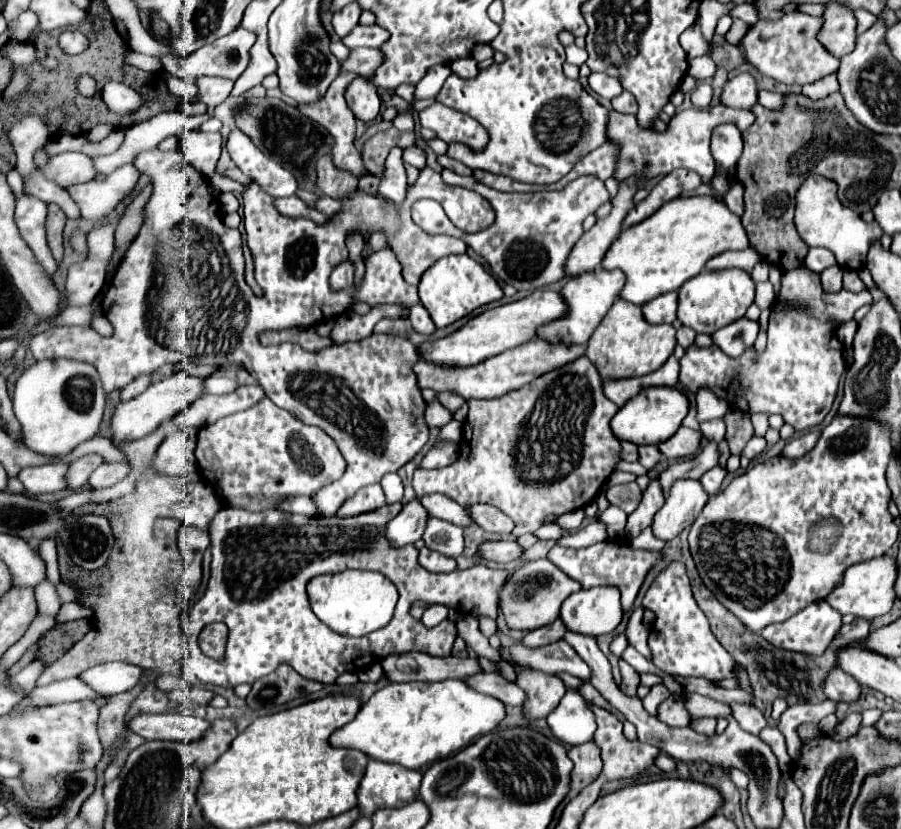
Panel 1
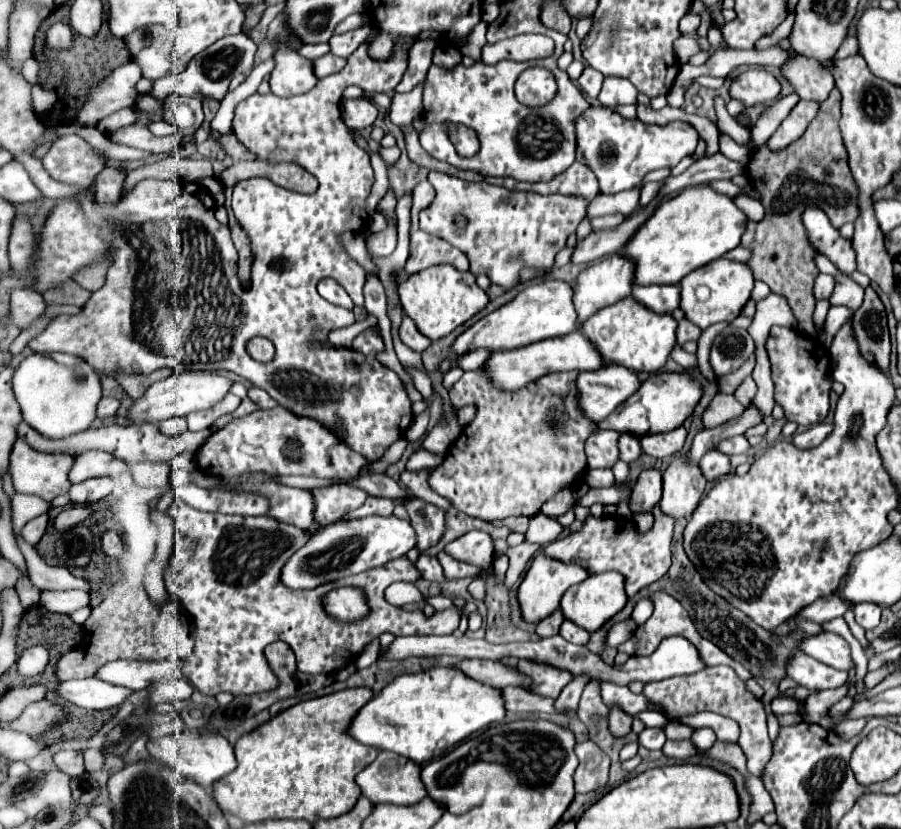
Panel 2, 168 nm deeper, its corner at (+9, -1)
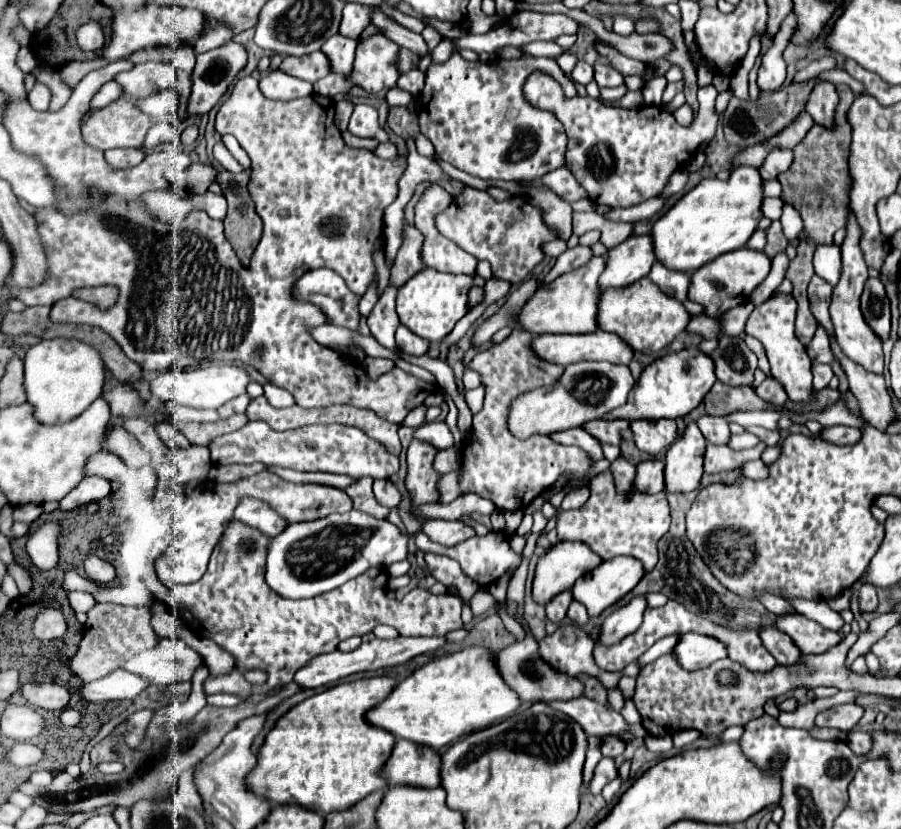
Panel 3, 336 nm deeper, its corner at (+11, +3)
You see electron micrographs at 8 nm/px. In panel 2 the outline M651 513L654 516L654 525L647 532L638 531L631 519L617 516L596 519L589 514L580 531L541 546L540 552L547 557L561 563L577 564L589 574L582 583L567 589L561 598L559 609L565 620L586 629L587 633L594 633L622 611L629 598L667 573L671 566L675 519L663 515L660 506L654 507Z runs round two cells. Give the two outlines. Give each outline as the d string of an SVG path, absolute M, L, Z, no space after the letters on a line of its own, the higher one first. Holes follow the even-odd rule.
M660 506L654 507L651 513L654 516L654 525L647 532L638 531L631 519L617 518L617 516L602 516L596 519L589 514L583 521L580 531L572 532L566 537L560 537L552 543L541 546L540 552L561 563L577 564L589 575L607 571L621 573L627 598L632 598L644 587L661 579L671 566L671 544L675 519L669 515L663 515Z
M607 571L597 575L589 575L582 583L577 583L577 585L567 589L560 600L559 609L562 611L565 620L571 621L571 623L582 627L582 629L586 629L587 633L594 633L619 611L622 611L628 599L624 590L622 574Z

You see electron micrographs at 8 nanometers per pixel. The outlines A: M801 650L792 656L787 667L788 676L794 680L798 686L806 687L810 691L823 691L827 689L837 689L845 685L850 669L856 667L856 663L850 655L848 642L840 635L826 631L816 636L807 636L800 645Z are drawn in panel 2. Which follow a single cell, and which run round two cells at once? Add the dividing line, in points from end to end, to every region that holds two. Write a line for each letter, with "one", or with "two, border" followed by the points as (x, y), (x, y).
A: two, border (800, 650), (826, 665), (847, 672)

